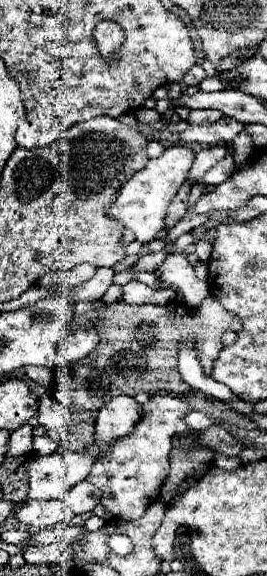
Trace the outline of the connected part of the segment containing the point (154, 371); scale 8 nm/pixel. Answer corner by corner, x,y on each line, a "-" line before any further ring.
209,294
192,316
184,314
182,308
176,306
132,306
124,302
116,302
102,310
94,310
86,304
76,306
74,326
94,326
100,332
100,342
94,352
90,352
84,360
68,364
68,372
56,372
56,390
70,398
72,420
68,426
60,430
50,430
48,434
58,438
60,442
70,442
70,452
84,450
94,436
94,420
104,406
104,402
114,396
126,394
136,396
140,392
156,392
156,390
172,390
186,392
188,386
180,382
180,374
176,370
178,350
184,340
194,342
194,350
202,368
210,374
212,362
216,354
222,350
224,330
240,330
240,318
226,312
222,304

